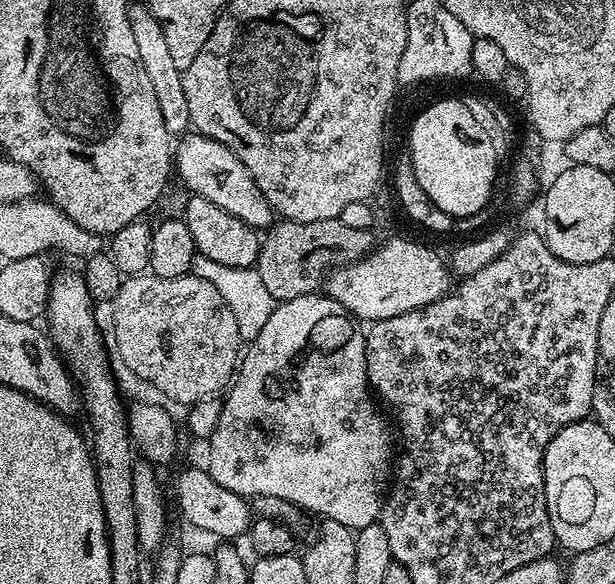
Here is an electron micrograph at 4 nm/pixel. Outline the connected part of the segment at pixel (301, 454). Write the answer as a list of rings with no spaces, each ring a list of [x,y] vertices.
[[[325,292],[295,296],[295,300],[278,302],[274,305],[271,320],[267,320],[265,327],[259,331],[259,336],[255,336],[248,343],[247,349],[240,359],[235,377],[221,404],[219,424],[213,435],[207,440],[207,446],[209,446],[207,471],[214,478],[216,484],[221,484],[223,488],[241,495],[246,500],[258,498],[287,500],[292,506],[296,506],[302,511],[310,510],[311,513],[317,514],[316,516],[321,518],[339,520],[339,524],[348,526],[354,532],[362,530],[367,524],[380,519],[381,508],[385,505],[387,491],[391,486],[391,463],[395,458],[395,430],[392,425],[389,427],[385,423],[384,416],[377,411],[378,403],[371,393],[367,376],[365,334],[357,331],[356,325],[358,326],[358,323],[349,310],[343,308],[343,304],[339,304]]]

